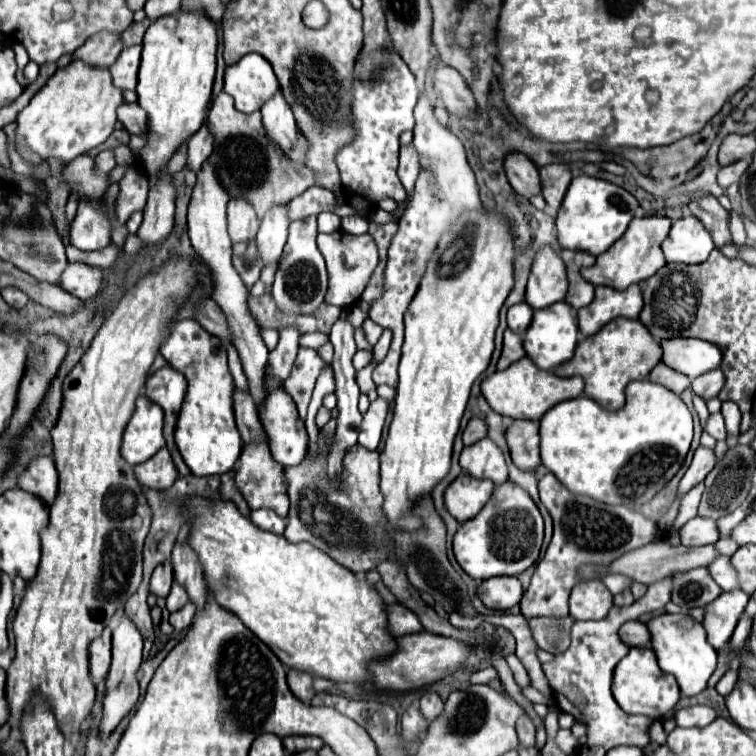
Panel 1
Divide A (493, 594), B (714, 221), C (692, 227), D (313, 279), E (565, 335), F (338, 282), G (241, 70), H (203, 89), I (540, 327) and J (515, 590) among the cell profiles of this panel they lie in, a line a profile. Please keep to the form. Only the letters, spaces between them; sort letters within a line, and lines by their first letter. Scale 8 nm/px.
A J
B
C
D
E I
F
G
H

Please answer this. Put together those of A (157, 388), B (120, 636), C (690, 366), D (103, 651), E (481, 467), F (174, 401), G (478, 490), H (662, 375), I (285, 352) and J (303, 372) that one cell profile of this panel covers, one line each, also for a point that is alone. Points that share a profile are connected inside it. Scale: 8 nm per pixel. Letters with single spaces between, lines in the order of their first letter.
A F
B
C
D
E
G
H
I
J

